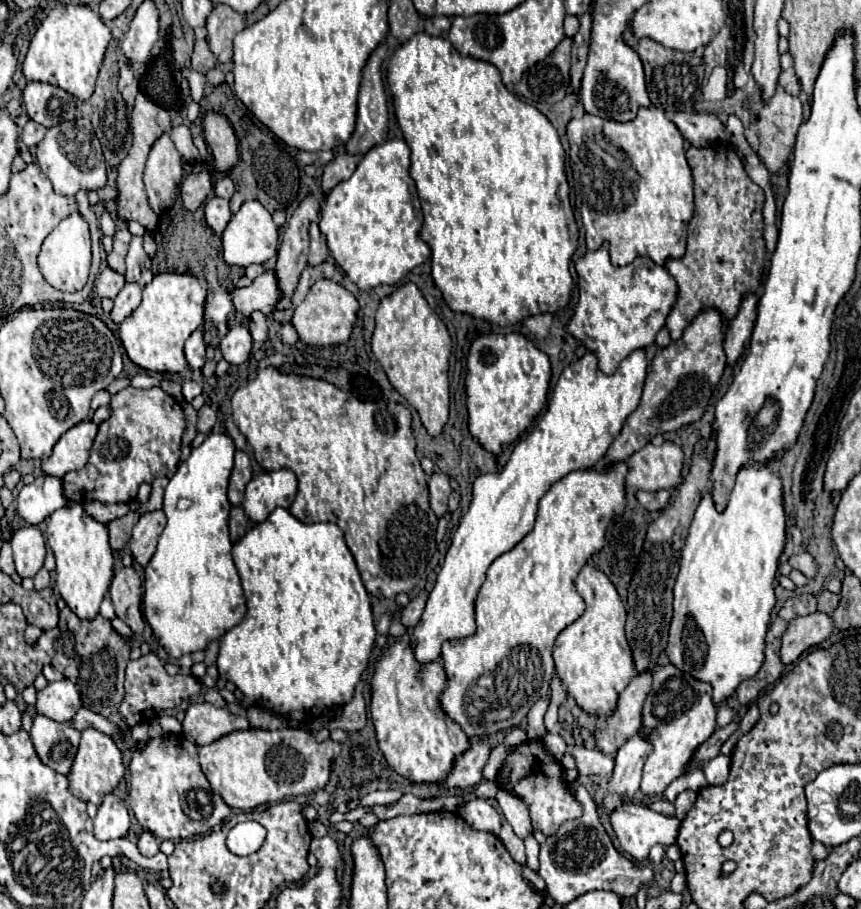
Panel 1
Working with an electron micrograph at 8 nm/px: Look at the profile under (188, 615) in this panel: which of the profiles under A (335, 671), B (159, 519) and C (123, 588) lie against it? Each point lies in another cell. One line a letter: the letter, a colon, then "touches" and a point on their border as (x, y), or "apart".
A: touches (241, 587)
B: touches (157, 538)
C: touches (141, 603)

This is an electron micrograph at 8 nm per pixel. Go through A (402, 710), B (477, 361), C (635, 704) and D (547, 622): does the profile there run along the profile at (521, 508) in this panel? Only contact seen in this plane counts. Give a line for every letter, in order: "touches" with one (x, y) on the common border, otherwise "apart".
A: touches (417, 660)
B: touches (537, 418)
C: apart
D: touches (503, 553)

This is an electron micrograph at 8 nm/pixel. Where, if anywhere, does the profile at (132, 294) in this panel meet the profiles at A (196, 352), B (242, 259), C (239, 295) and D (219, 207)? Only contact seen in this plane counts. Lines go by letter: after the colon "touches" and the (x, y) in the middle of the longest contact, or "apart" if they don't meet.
A: apart
B: apart
C: apart
D: apart

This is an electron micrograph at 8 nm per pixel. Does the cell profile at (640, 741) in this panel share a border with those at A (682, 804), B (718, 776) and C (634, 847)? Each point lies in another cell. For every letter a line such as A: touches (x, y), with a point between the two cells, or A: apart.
A: apart
B: apart
C: touches (615, 808)

